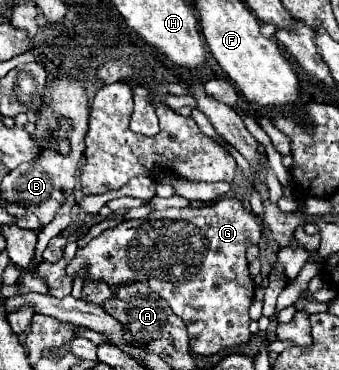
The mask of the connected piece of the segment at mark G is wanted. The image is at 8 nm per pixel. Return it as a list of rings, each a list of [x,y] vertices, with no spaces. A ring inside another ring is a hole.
[[[223,198],[211,206],[203,208],[167,208],[155,210],[145,218],[121,220],[119,226],[103,230],[95,240],[73,256],[67,264],[67,274],[71,278],[83,276],[83,280],[105,282],[107,286],[121,286],[129,282],[147,282],[149,288],[159,294],[171,310],[187,324],[191,350],[197,354],[217,354],[225,348],[245,344],[249,340],[249,306],[253,302],[255,284],[247,270],[247,246],[259,244],[261,228],[255,222],[255,216],[247,212],[237,198]]]

